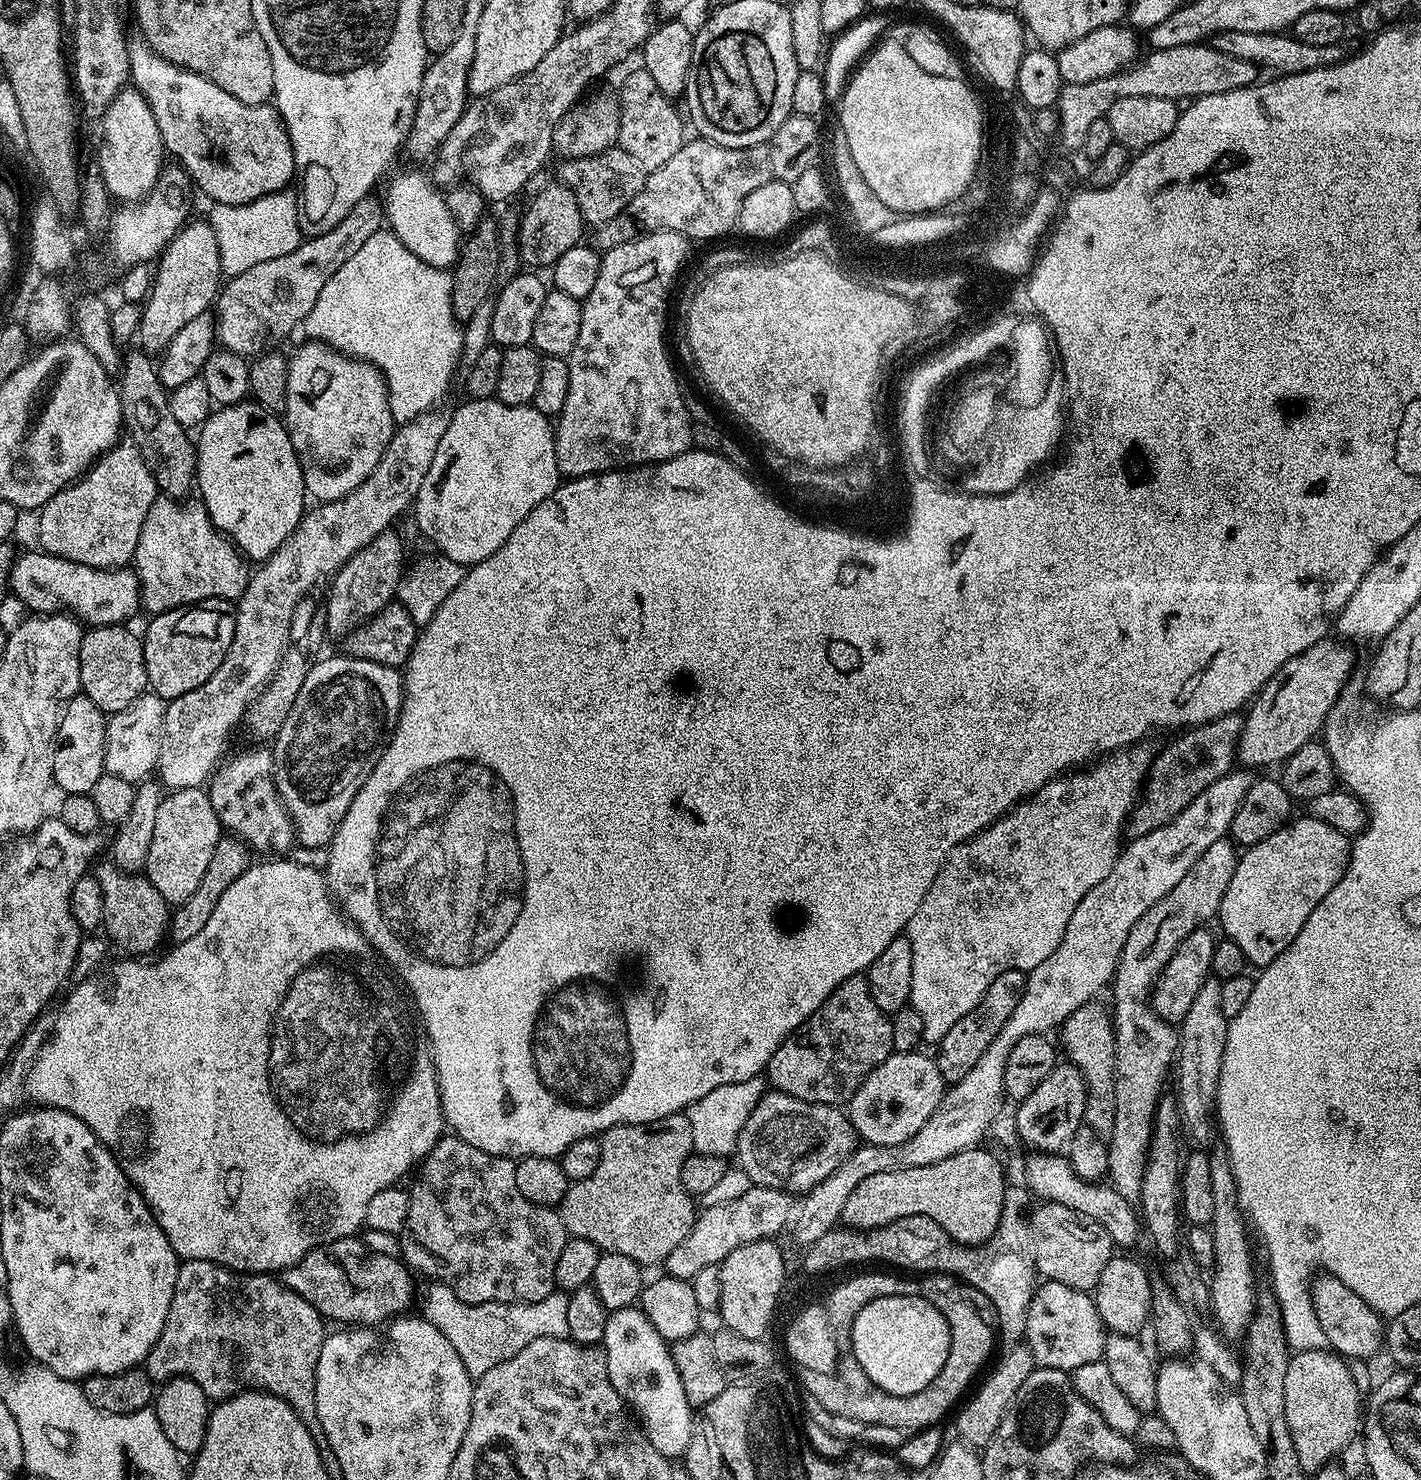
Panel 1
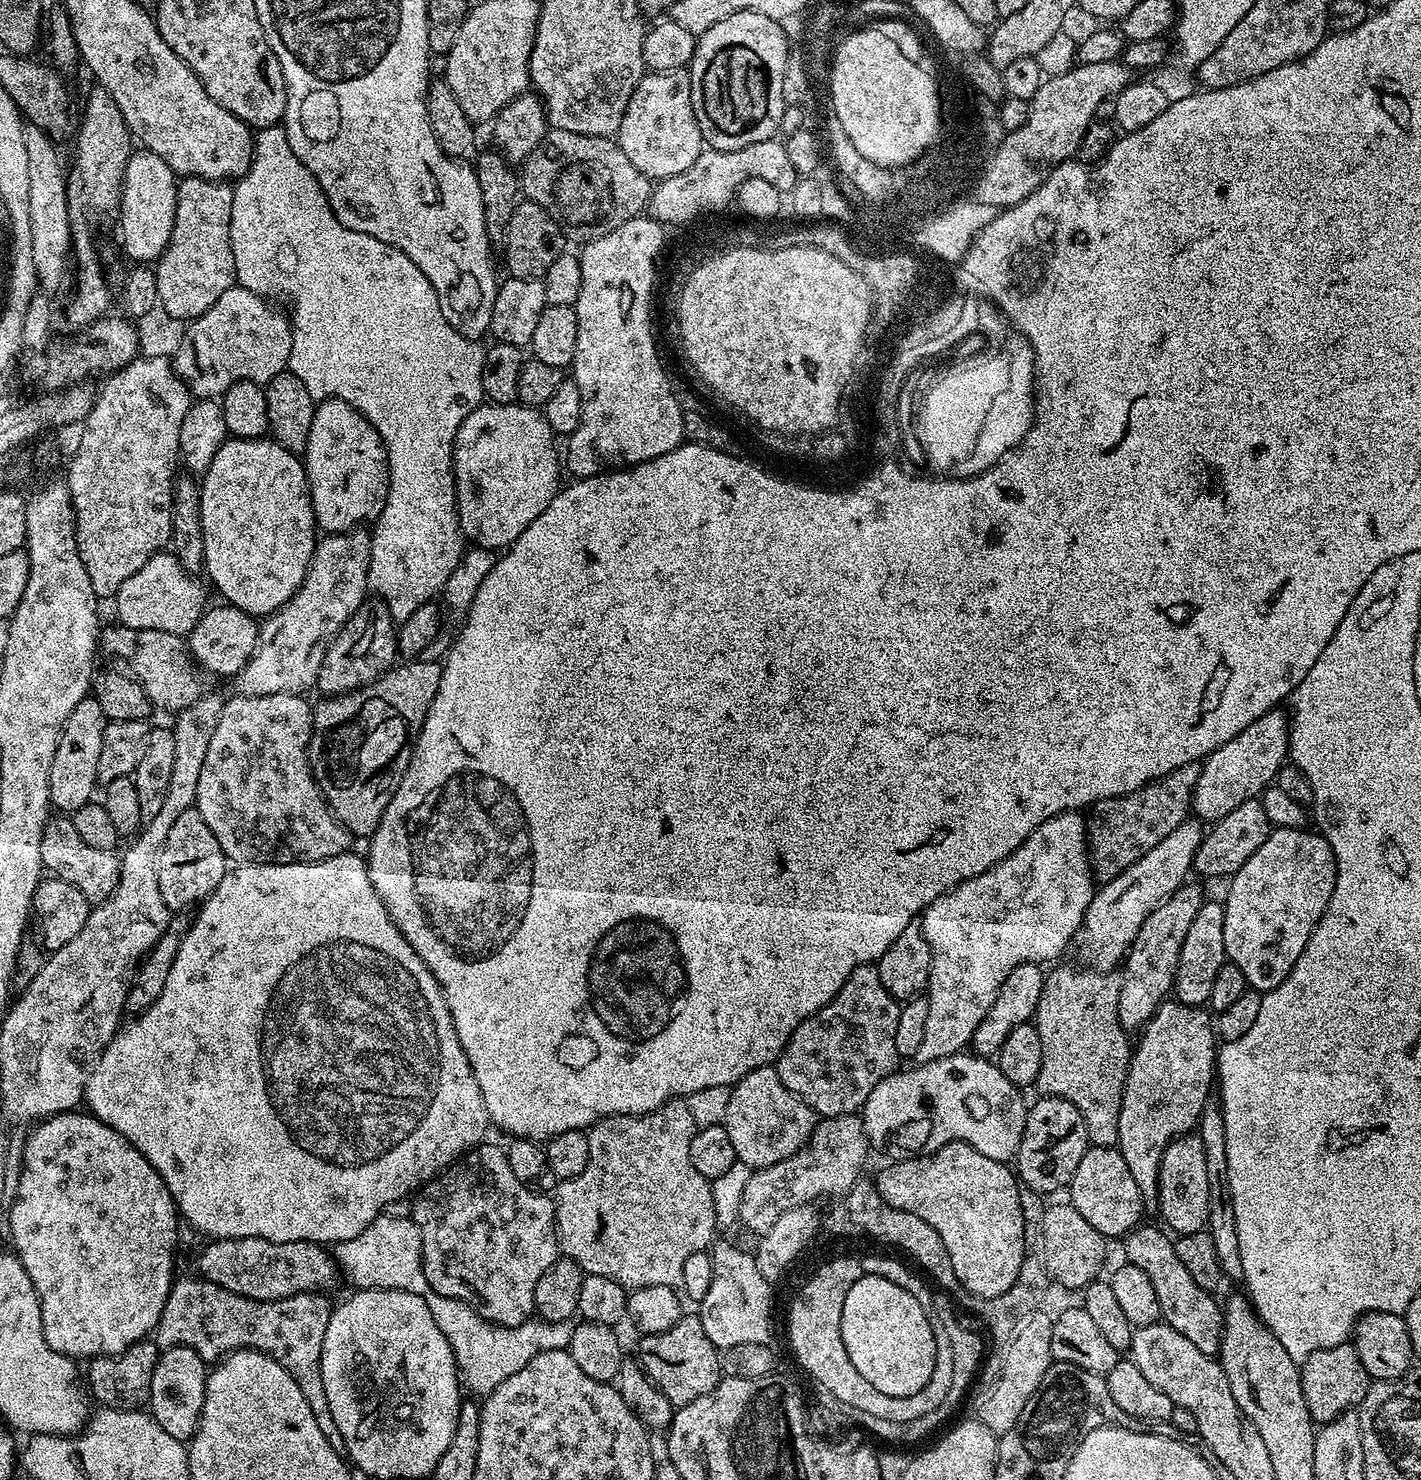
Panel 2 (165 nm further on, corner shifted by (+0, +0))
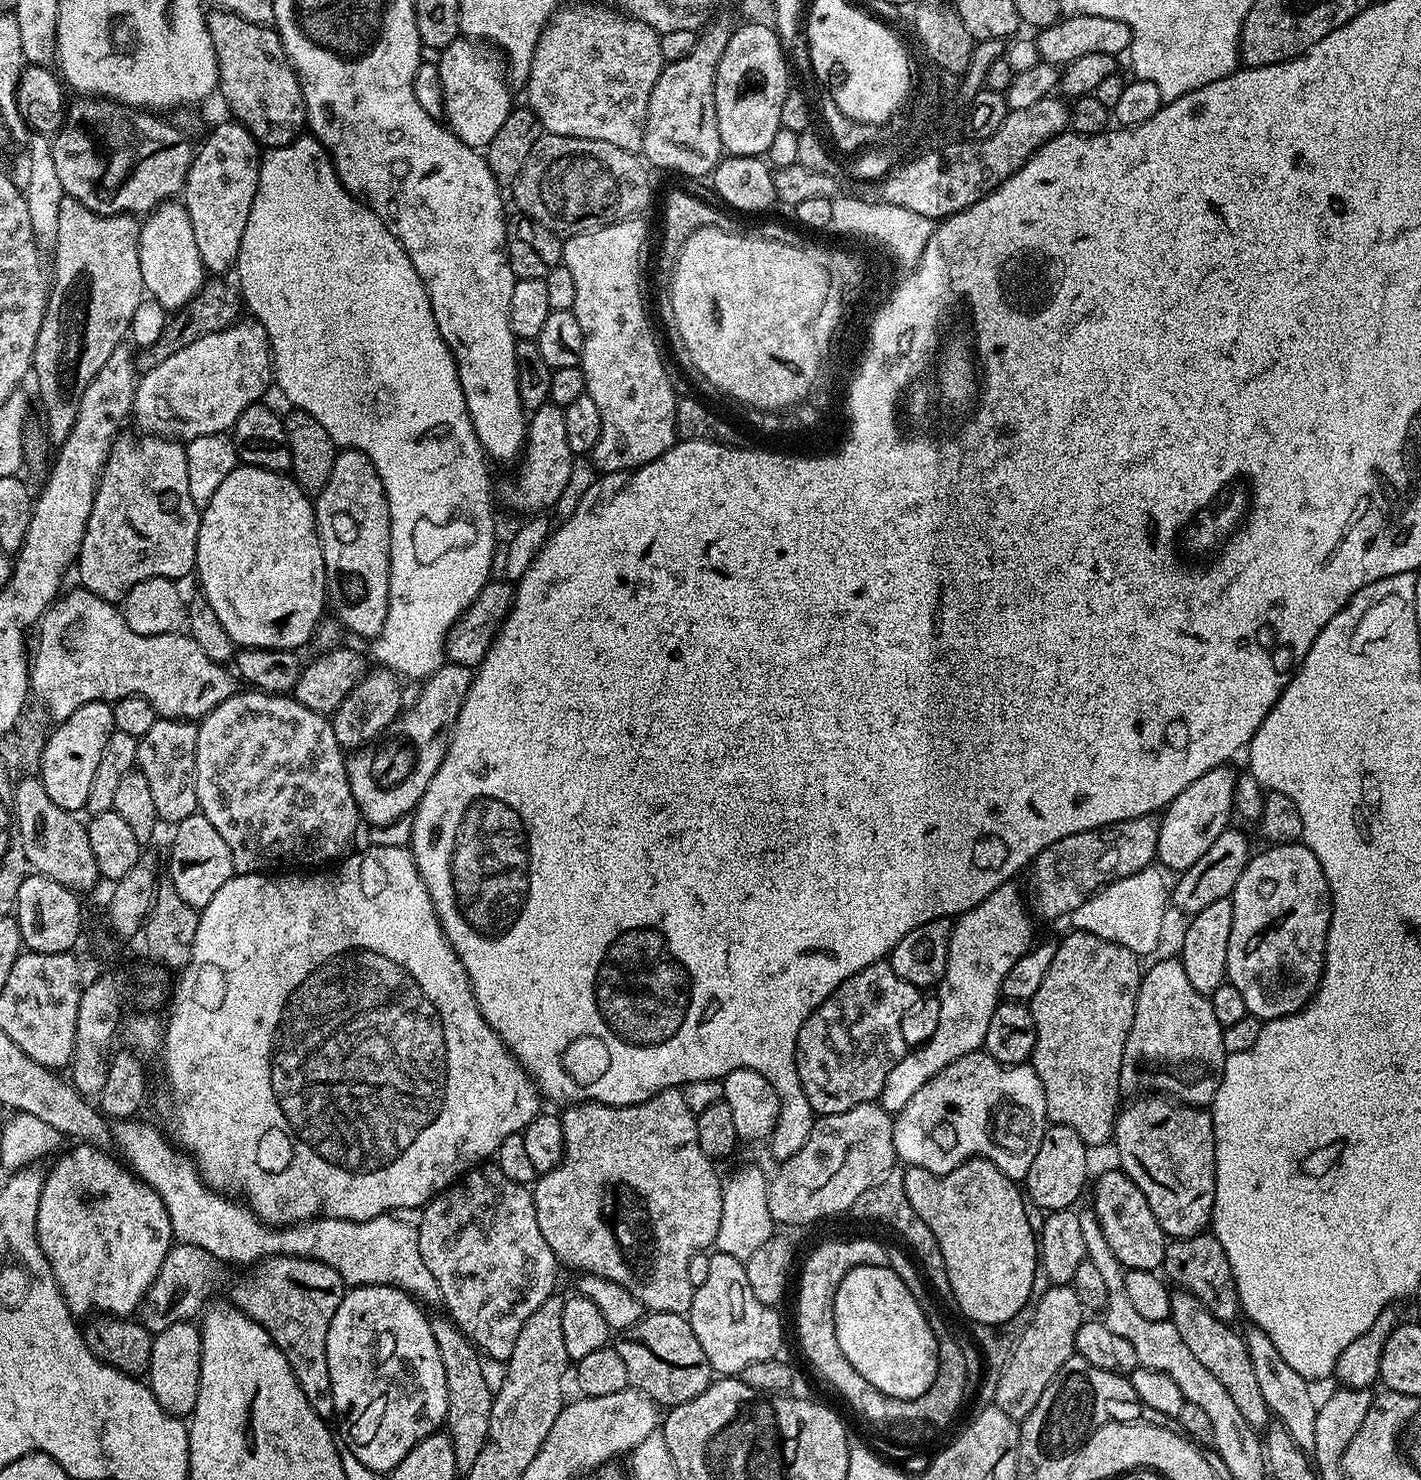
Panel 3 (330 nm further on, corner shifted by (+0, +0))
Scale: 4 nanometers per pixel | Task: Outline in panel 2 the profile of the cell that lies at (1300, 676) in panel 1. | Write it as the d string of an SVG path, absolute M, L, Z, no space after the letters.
M1269 710L1250 722L1250 726L1242 730L1242 734L1234 734L1230 742L1218 746L1218 750L1211 752L1200 764L1191 811L1201 821L1215 822L1230 814L1234 806L1242 806L1242 802L1257 799L1275 781L1289 759L1289 727L1290 720L1285 713L1283 716L1280 710Z

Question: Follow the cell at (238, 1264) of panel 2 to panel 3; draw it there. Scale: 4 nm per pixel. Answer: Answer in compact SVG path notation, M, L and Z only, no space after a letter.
M173 1243L166 1254L166 1262L162 1262L162 1270L158 1270L158 1278L154 1278L140 1303L138 1319L144 1329L155 1334L166 1330L166 1326L174 1326L174 1322L192 1320L195 1312L199 1313L209 1303L208 1295L219 1286L224 1270L225 1265L206 1250L193 1244Z

